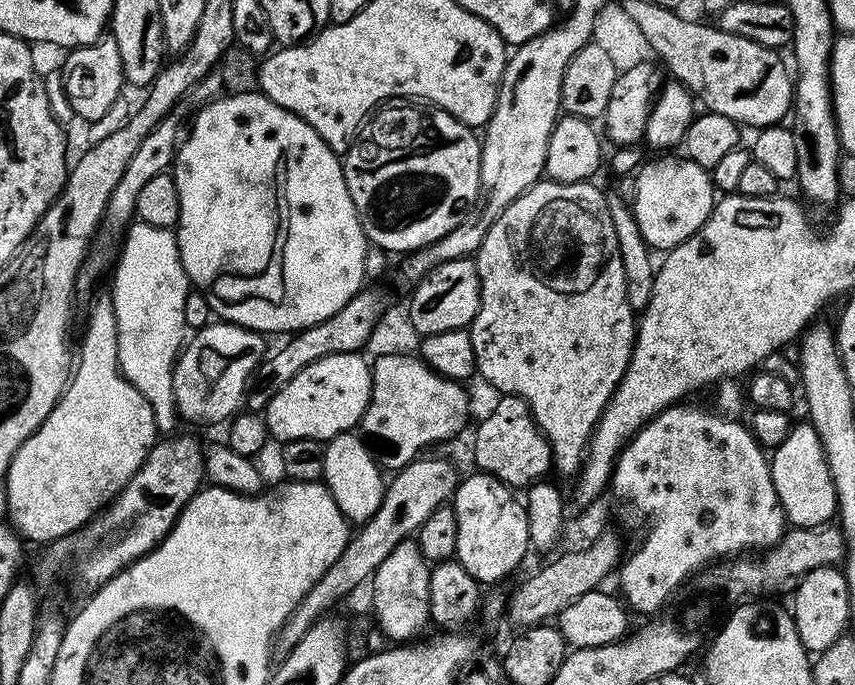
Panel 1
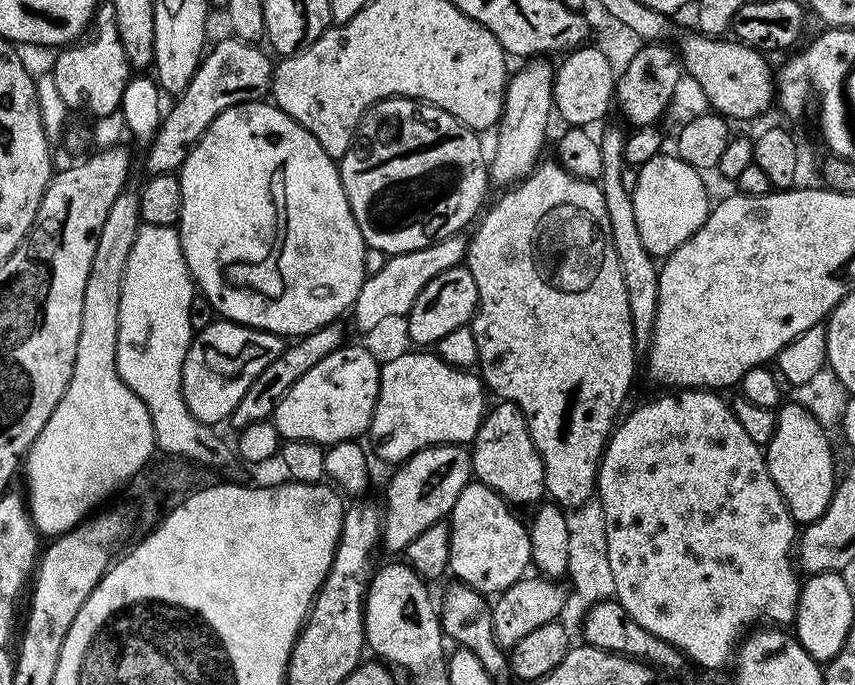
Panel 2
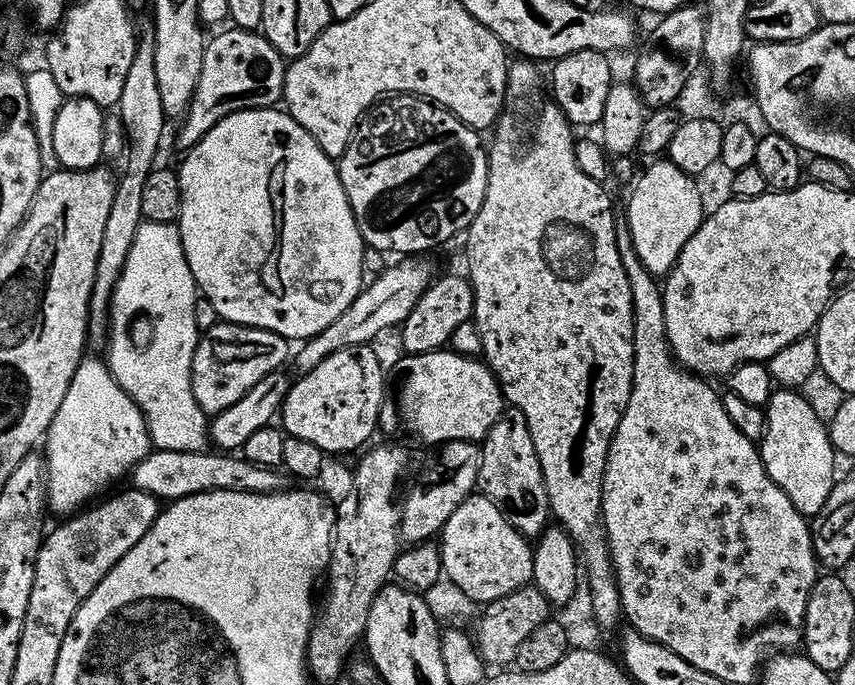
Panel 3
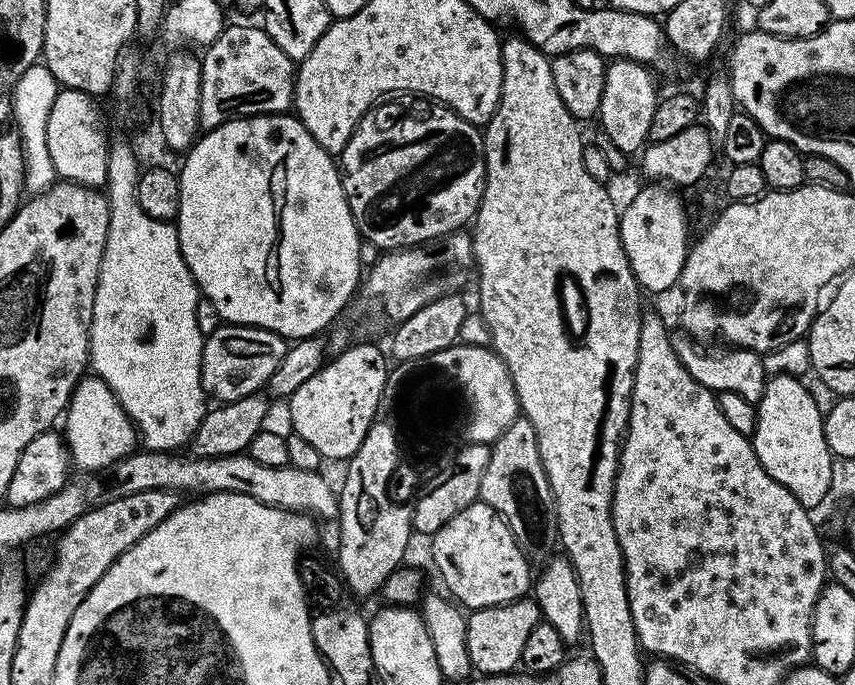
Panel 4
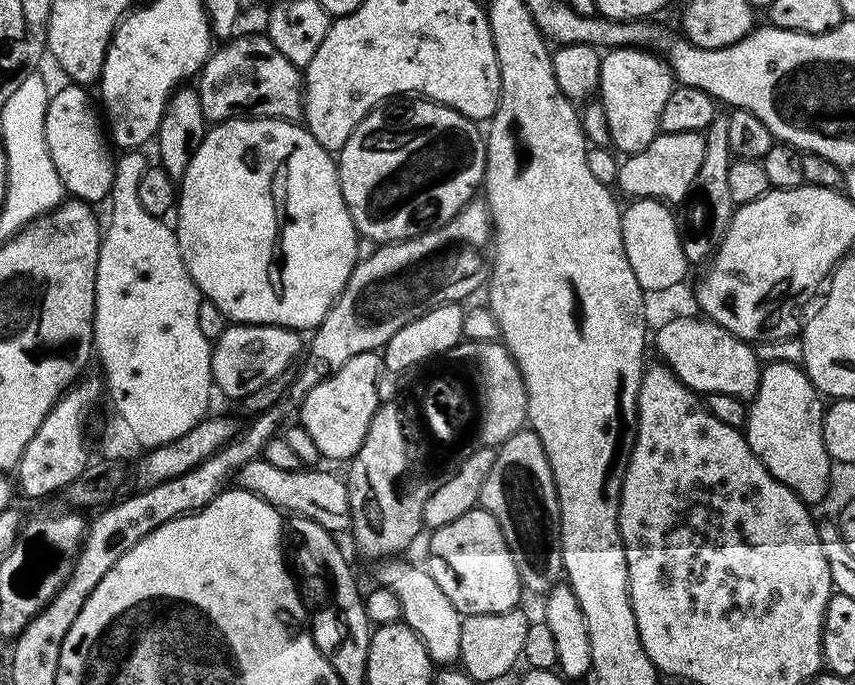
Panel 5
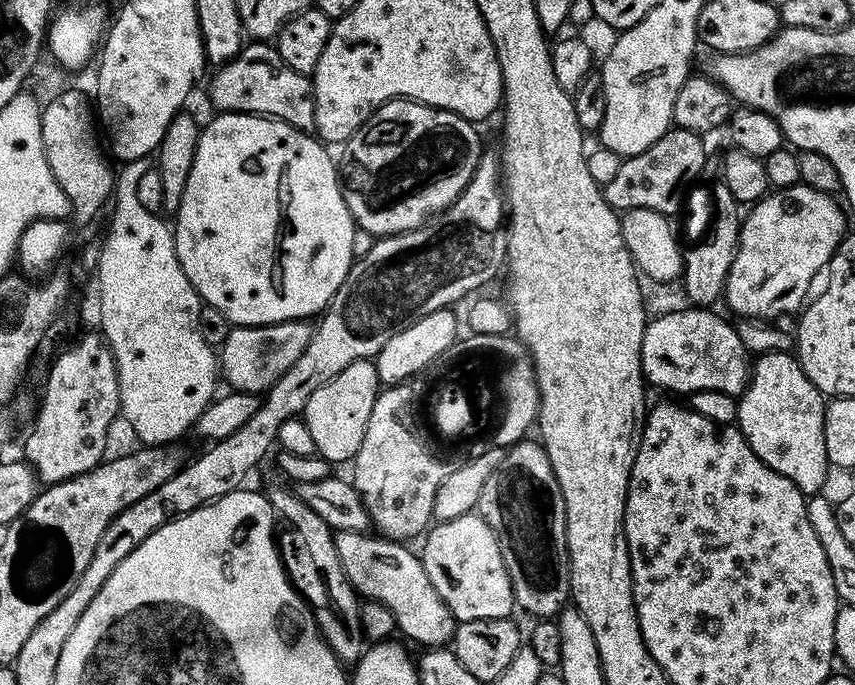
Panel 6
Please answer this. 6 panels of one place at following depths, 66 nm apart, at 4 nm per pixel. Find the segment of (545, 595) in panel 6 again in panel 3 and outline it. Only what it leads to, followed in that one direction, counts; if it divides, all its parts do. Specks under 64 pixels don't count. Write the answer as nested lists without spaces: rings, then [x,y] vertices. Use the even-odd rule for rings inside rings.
[[[508,406],[490,426],[480,444],[480,465],[476,488],[489,496],[499,508],[507,513],[509,522],[525,538],[538,538],[549,527],[550,513],[546,482],[542,478],[542,466],[534,450],[534,438],[526,426],[526,414],[522,410]]]

